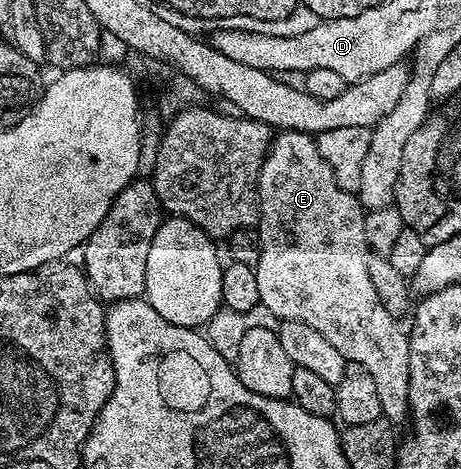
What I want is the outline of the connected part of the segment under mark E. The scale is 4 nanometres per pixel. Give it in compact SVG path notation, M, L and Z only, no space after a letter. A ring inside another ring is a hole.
M293 129L280 131L275 134L272 147L265 157L260 168L260 179L258 182L258 204L260 206L260 220L258 222L258 240L260 243L260 258L256 264L255 271L258 275L258 295L260 305L270 310L278 319L299 319L309 321L311 325L322 331L326 339L330 339L333 347L343 355L345 362L353 365L366 367L374 383L378 383L378 399L382 403L382 414L393 423L400 423L400 420L409 416L408 396L410 395L410 351L408 350L408 333L400 330L397 318L382 307L378 299L378 291L374 291L374 283L370 283L370 270L366 268L366 259L370 252L364 241L364 215L365 208L360 203L359 196L355 193L348 193L334 179L334 171L330 171L330 163L322 159L322 155L316 146L316 138L311 133L299 133Z

